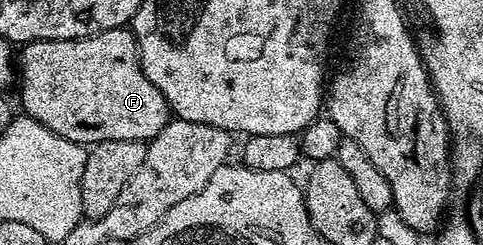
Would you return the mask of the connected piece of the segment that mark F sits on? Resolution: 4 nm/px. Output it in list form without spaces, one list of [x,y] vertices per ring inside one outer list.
[[[131,27],[111,28],[102,30],[93,36],[83,36],[77,40],[35,40],[29,44],[23,45],[18,52],[18,89],[20,88],[20,104],[23,115],[34,118],[40,125],[46,126],[54,134],[66,138],[75,144],[91,146],[102,142],[103,140],[143,140],[145,142],[154,139],[155,136],[168,124],[170,119],[170,109],[166,98],[146,78],[146,74],[140,65],[140,55],[136,45],[136,36],[132,33]]]

